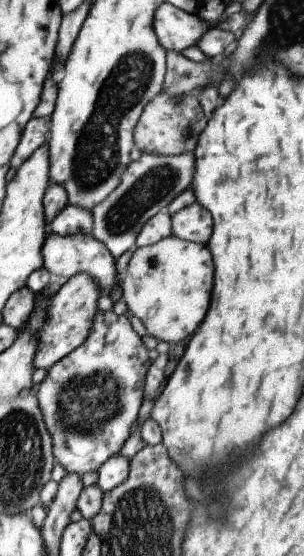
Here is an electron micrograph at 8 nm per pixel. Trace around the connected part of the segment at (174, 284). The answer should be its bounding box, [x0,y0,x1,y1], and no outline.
[121,235,214,345]

